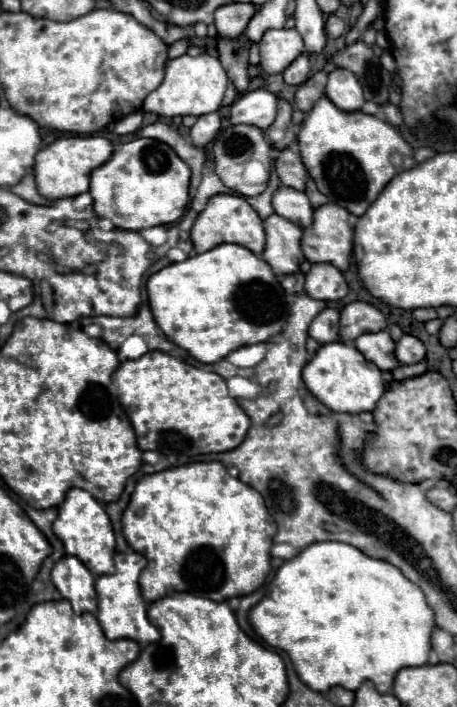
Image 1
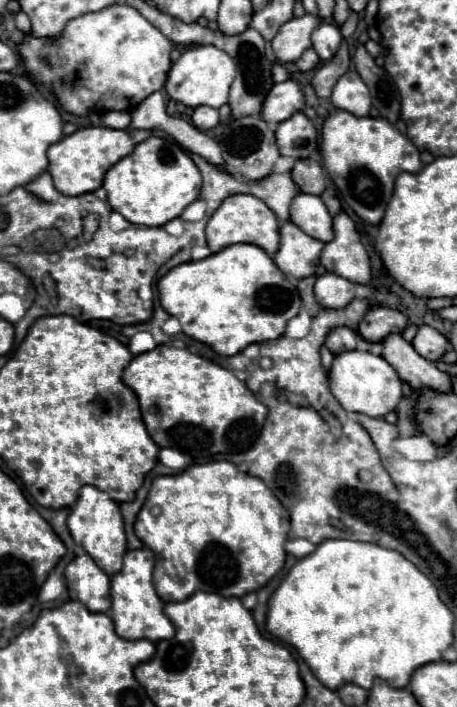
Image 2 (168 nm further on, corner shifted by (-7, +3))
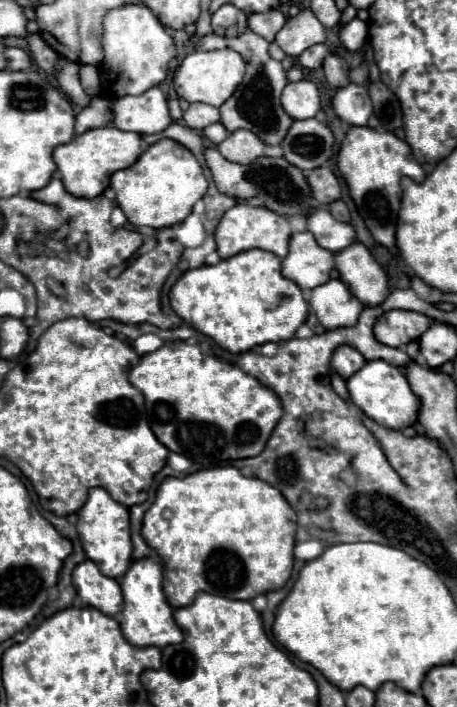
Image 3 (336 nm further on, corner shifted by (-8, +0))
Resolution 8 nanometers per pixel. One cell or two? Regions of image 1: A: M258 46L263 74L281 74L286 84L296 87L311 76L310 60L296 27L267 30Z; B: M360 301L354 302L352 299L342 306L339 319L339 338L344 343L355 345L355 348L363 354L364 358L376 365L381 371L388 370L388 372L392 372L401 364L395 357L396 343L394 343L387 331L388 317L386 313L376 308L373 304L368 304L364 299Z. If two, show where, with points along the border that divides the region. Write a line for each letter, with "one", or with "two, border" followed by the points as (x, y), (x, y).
A: two, border (304, 53), (300, 53), (282, 73)
B: two, border (386, 330), (381, 329), (375, 332), (362, 333), (353, 343)

